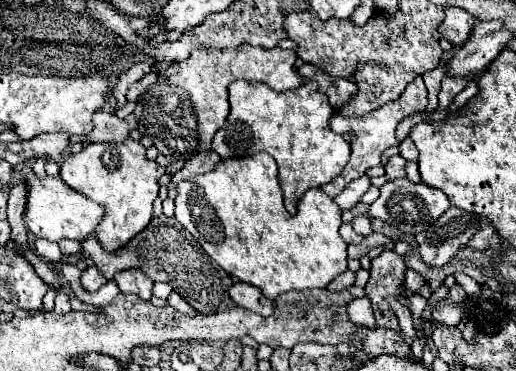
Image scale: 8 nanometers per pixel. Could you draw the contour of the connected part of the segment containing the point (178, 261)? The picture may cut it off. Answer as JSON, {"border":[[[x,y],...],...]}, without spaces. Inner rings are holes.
{"border":[[[166,215],[154,217],[140,235],[136,235],[132,241],[128,241],[124,247],[112,253],[102,249],[96,237],[86,239],[82,247],[84,247],[84,255],[96,261],[96,267],[102,271],[106,279],[112,279],[114,273],[118,271],[140,267],[146,271],[146,275],[152,281],[170,283],[174,291],[182,295],[188,301],[188,305],[200,313],[212,315],[216,311],[226,311],[228,307],[234,307],[232,299],[228,297],[228,289],[232,285],[230,275],[226,275],[220,269],[220,265],[216,265],[204,253],[204,249],[196,243],[196,239],[174,217],[166,217]]]}

